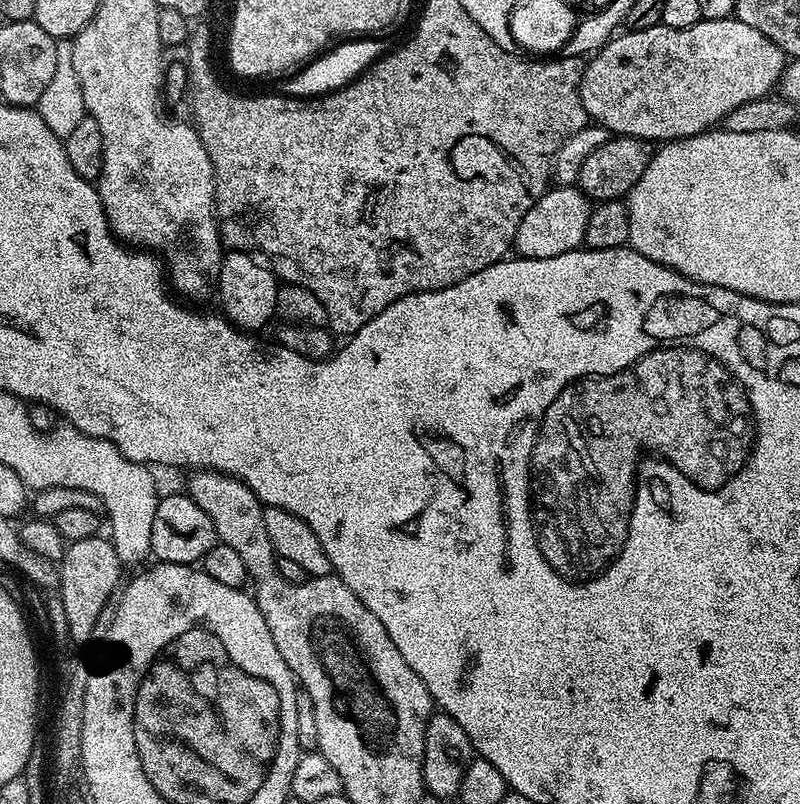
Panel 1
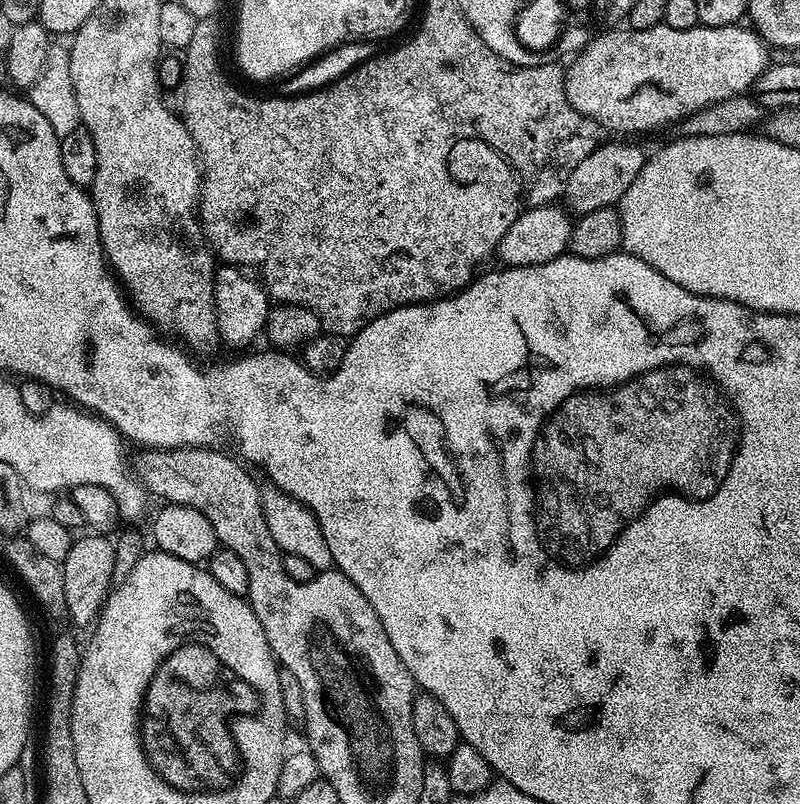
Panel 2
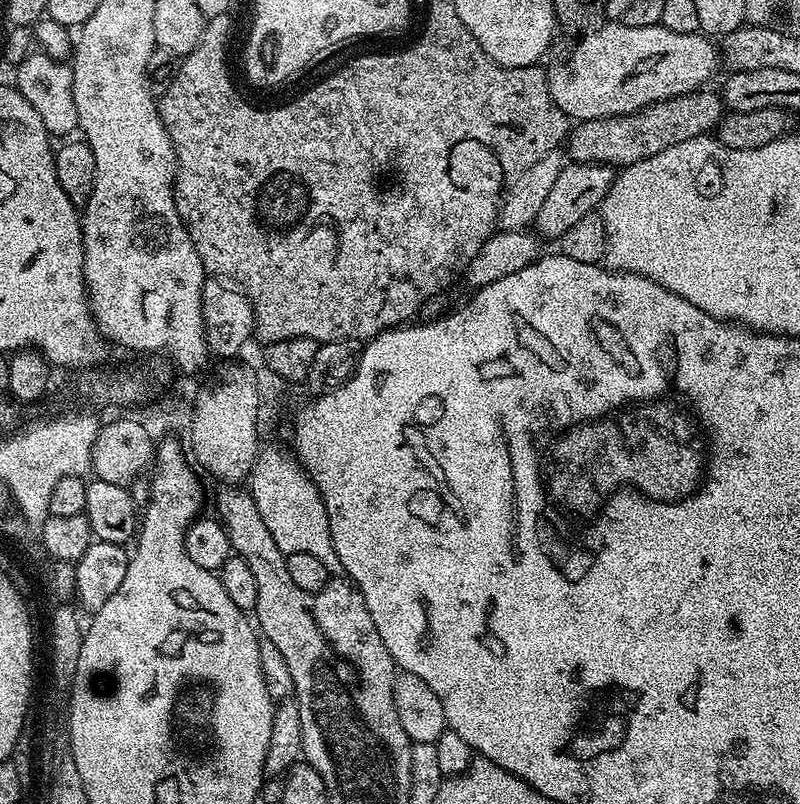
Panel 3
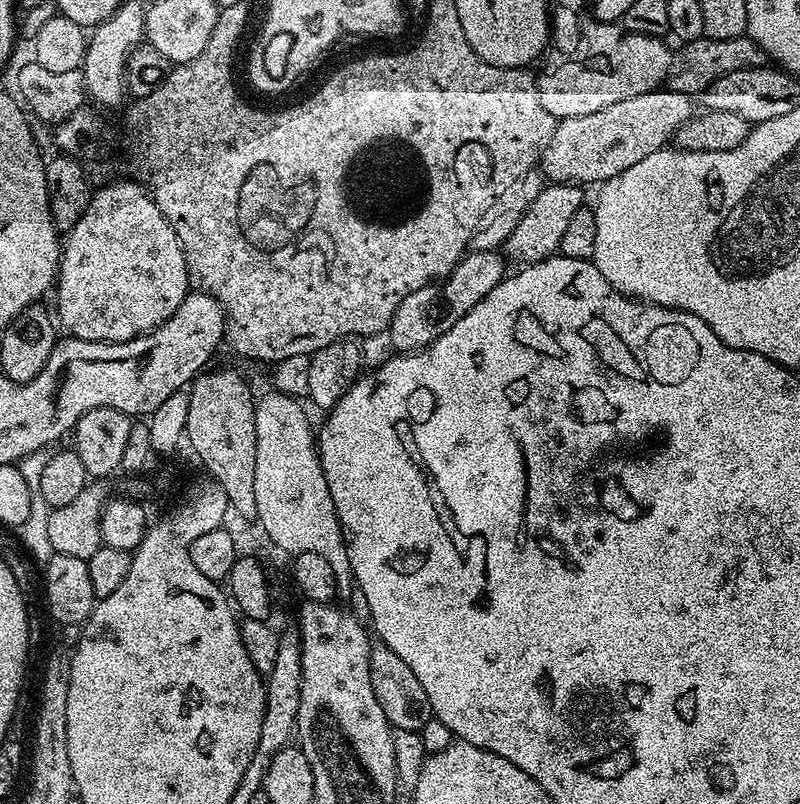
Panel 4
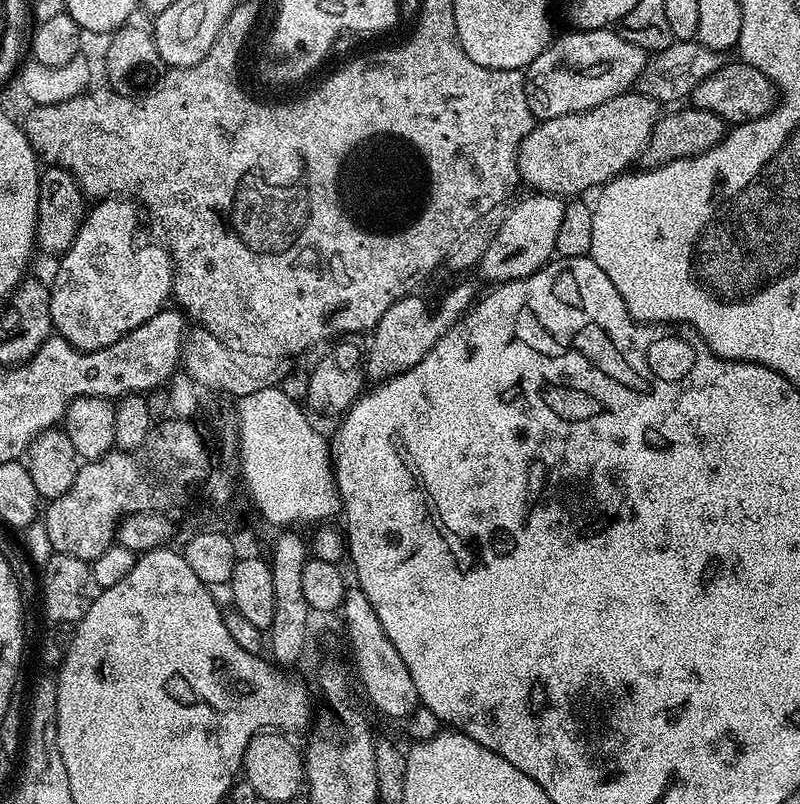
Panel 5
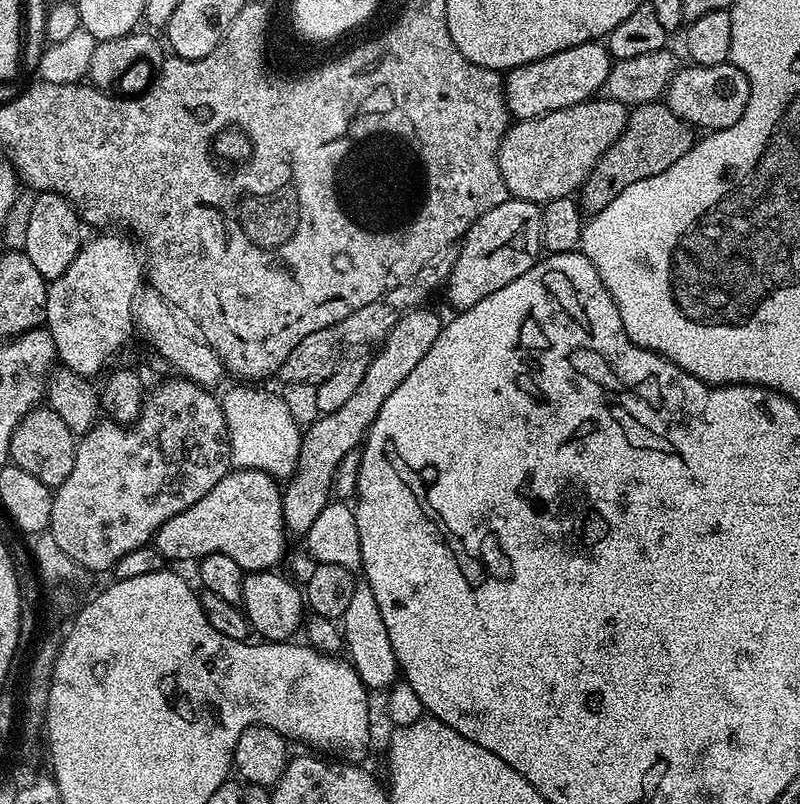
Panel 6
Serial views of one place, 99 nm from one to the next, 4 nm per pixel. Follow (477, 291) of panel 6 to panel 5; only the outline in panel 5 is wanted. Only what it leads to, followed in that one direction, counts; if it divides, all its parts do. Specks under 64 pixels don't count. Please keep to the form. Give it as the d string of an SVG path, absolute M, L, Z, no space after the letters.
M528 194L500 220L500 229L491 233L488 244L478 263L478 271L496 284L507 280L521 280L543 268L553 259L556 250L558 226L562 222L565 201L559 196Z

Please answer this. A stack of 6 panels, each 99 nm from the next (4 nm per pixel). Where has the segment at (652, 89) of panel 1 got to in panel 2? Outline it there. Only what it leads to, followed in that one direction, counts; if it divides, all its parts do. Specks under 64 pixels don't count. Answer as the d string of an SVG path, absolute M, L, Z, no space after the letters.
M659 24L650 30L620 31L593 35L575 53L576 61L567 65L564 78L570 106L574 106L585 121L593 120L612 132L652 132L655 128L682 121L714 102L722 102L722 98L747 93L770 64L764 53L764 41L748 26L731 24L721 28L697 26L690 30L670 30L670 26Z

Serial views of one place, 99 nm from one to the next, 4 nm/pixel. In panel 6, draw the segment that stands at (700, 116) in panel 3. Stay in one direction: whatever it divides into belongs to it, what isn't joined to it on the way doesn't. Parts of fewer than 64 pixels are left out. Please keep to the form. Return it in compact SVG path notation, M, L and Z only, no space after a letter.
M593 98L533 120L516 120L504 133L496 155L509 197L543 206L550 200L572 196L602 154L614 146L626 126L628 114L629 109L622 102Z

